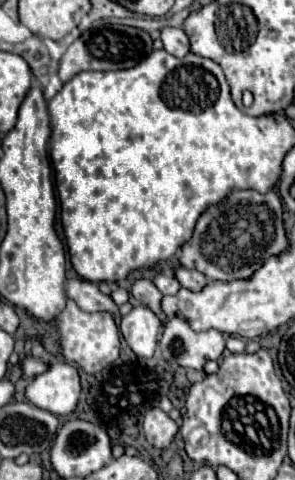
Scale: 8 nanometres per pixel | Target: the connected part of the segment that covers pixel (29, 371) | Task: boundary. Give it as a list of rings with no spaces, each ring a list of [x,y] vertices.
[[[32,354],[24,356],[24,358],[20,360],[20,366],[22,366],[22,372],[24,372],[28,378],[34,378],[34,376],[38,376],[38,374],[42,374],[42,372],[48,370],[48,364],[46,364],[46,362],[38,362],[38,358],[34,358]]]

